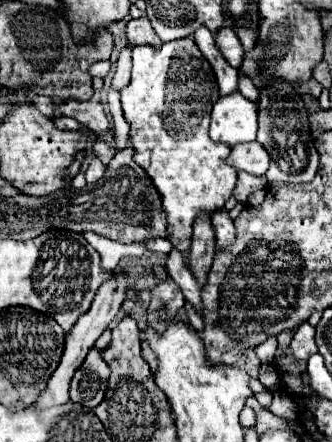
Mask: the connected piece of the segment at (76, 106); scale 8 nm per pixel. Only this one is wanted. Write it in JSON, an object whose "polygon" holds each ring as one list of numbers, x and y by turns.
{"polygon":[[91,98,85,102,83,100,63,100,63,102,59,102,59,112,63,116,75,118,79,124,87,126,99,138,107,138,109,120,105,116,103,104,97,98]]}

